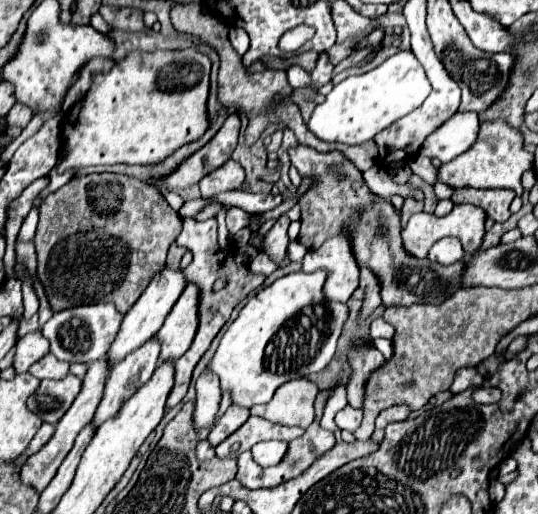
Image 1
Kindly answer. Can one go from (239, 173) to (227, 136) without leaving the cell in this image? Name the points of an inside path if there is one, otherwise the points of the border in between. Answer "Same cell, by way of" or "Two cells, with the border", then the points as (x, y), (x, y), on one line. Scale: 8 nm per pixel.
Two cells, with the border (198, 184), (207, 174), (223, 166), (227, 160), (232, 159)

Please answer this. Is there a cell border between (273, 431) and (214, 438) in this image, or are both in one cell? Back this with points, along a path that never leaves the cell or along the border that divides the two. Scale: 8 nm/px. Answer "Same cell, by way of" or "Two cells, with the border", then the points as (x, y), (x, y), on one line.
Two cells, with the border (215, 448), (243, 426), (250, 418), (250, 415)

